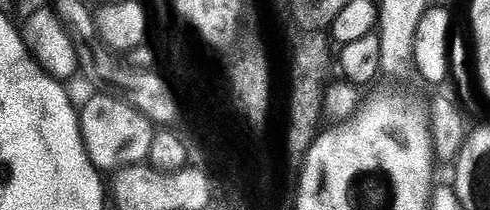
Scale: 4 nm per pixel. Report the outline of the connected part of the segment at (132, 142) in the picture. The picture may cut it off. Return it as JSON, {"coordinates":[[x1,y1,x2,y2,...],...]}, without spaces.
{"coordinates":[[95,94,79,110,79,127,87,156,100,172,117,170,126,172,134,166,142,166,151,157,156,127,137,108,118,96]]}

